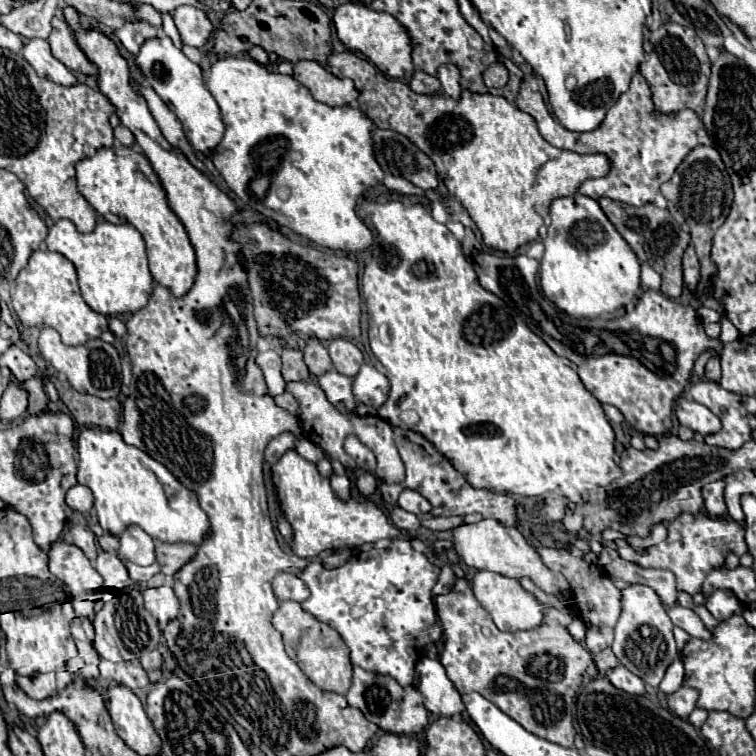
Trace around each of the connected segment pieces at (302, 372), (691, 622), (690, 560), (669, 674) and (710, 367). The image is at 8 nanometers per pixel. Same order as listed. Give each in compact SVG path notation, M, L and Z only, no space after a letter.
M288 346L282 350L282 374L288 382L290 380L308 380L310 372L308 372L308 366L304 364L300 350L288 348Z
M674 606L674 608L668 608L668 616L674 622L674 626L684 628L690 636L704 638L704 640L712 638L712 630L700 620L700 616L694 610L684 606Z
M682 512L678 518L674 518L668 524L668 538L656 546L646 548L644 552L632 550L630 546L620 546L618 552L624 560L636 562L644 568L666 568L672 570L676 576L676 588L684 590L688 594L696 594L702 588L702 582L708 574L708 570L722 566L728 552L734 552L742 556L746 552L744 542L744 526L730 518L714 518L708 514L690 514Z
M674 660L668 666L668 670L666 670L666 674L664 674L664 678L662 678L658 688L664 694L672 694L672 692L676 692L682 686L682 682L684 682L684 664L680 660Z
M714 356L706 364L706 378L712 382L720 382L720 358Z

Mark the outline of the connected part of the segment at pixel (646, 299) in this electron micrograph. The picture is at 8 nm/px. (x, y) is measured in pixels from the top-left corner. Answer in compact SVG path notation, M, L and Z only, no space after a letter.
M474 250L472 264L474 264L474 270L478 274L482 288L486 288L488 292L506 300L506 304L512 306L522 316L526 326L532 332L536 332L558 356L574 362L578 366L578 376L580 376L582 384L600 402L620 408L624 418L642 434L662 436L662 434L670 432L674 398L684 390L684 386L692 374L694 360L706 350L714 350L716 354L720 354L724 348L724 342L720 338L710 338L704 332L704 324L692 306L674 302L656 290L646 290L644 296L640 298L638 306L634 308L634 312L628 312L620 318L606 318L606 320L604 318L594 318L594 320L572 318L570 320L562 312L558 316L558 310L550 300L542 298L542 302L540 302L540 290L538 290L537 283L539 263L536 260L532 260L524 254L498 258L494 254L484 254L480 250Z

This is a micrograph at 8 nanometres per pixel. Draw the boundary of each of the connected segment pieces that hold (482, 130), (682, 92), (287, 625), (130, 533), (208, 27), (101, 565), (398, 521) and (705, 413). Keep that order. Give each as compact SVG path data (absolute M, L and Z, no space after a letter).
M350 50L330 54L328 70L338 78L354 80L356 88L360 90L358 104L374 120L376 128L388 128L408 136L420 150L424 150L434 160L448 192L462 202L472 220L478 224L484 244L490 248L512 254L520 246L538 240L538 230L544 224L550 204L556 198L576 194L582 182L592 178L604 178L612 168L610 158L604 154L576 154L548 144L540 136L534 118L522 112L516 104L508 102L504 96L474 92L466 92L466 98L462 100L452 100L448 98L448 94L422 96L412 92L406 82L384 76L372 62Z
M666 22L658 30L652 30L650 44L650 58L648 62L640 64L640 72L648 78L648 84L652 86L652 98L656 102L656 108L666 114L672 114L682 108L692 108L698 116L702 116L706 102L706 86L710 78L710 60L704 42L692 28Z
M280 602L278 612L272 618L272 624L284 638L284 646L290 658L294 658L304 674L320 686L320 690L336 692L336 694L346 694L350 680L352 680L352 664L350 664L350 654L348 646L344 646L340 634L332 630L324 622L316 622L308 612L302 610L298 602Z
M136 524L128 526L122 532L122 536L120 536L120 552L130 562L140 564L140 566L148 566L148 564L156 562L155 545L152 538Z
M180 6L174 10L174 22L182 36L182 42L188 46L202 48L212 34L214 26L208 14L194 6Z
M100 552L98 554L98 558L96 558L96 570L104 578L104 588L122 590L122 588L132 586L132 580L128 576L126 566L112 552Z
M396 506L392 510L392 522L398 526L398 528L404 528L404 530L418 530L422 524L420 524L420 518L416 514L410 514L406 510L402 510L400 506Z
M680 396L676 400L676 418L682 426L688 426L702 436L720 432L720 428L722 428L718 416L714 416L704 404L700 404L696 400L688 400L684 396Z

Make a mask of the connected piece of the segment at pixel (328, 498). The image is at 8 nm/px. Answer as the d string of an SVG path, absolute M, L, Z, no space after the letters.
M288 450L272 466L272 481L280 500L280 509L292 524L292 552L300 558L310 560L330 548L358 548L364 542L400 536L400 530L388 522L384 512L372 500L340 500L330 486L330 478L322 476L316 470L316 464L300 458L294 450Z

